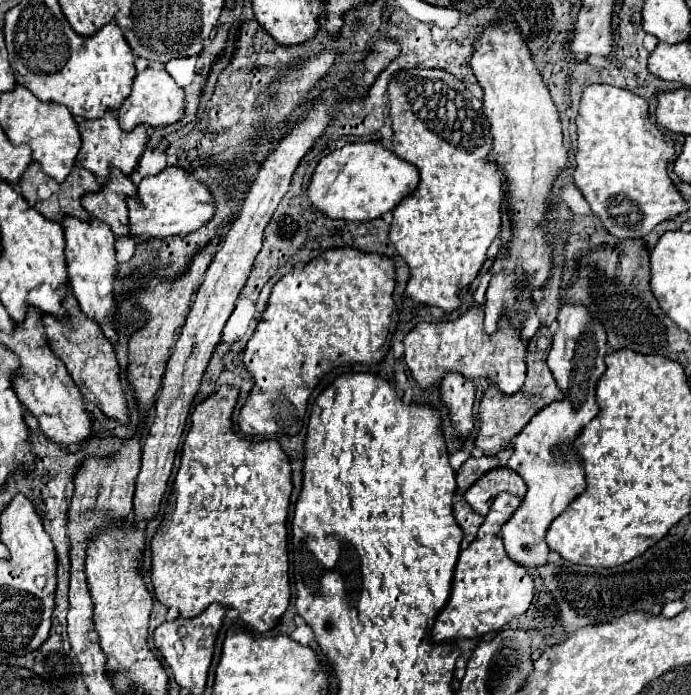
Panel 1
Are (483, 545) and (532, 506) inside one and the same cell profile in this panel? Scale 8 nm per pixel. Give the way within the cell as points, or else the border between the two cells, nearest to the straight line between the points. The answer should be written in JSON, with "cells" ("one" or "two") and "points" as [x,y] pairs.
{"cells":"two","points":[[523,497],[522,505],[514,512],[512,518],[502,526],[501,533],[506,554],[516,564],[527,568],[532,573]]}

